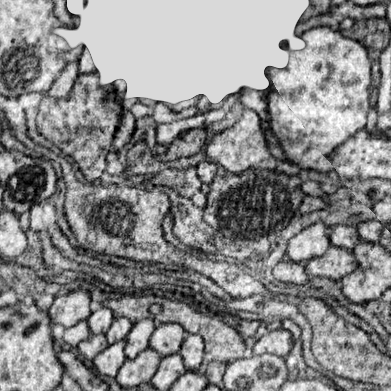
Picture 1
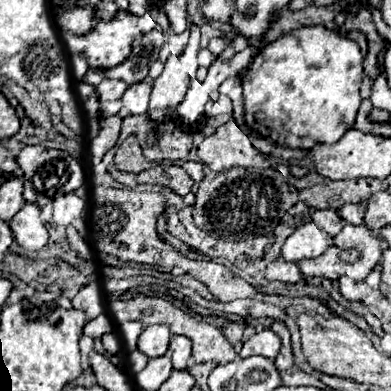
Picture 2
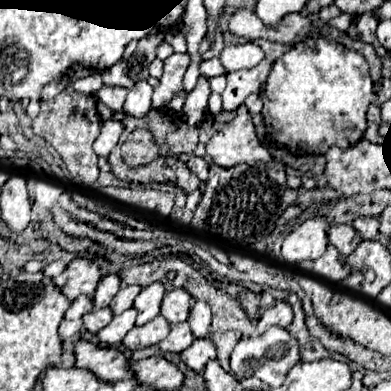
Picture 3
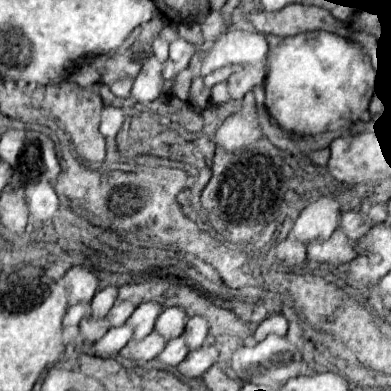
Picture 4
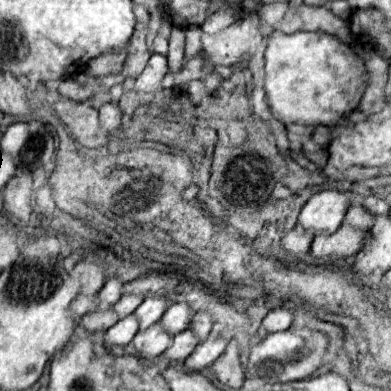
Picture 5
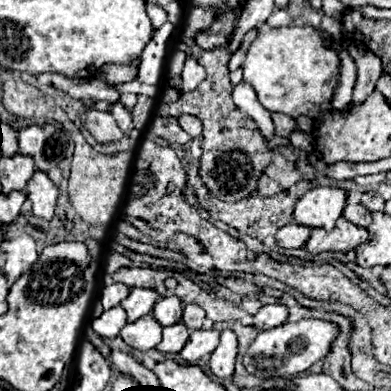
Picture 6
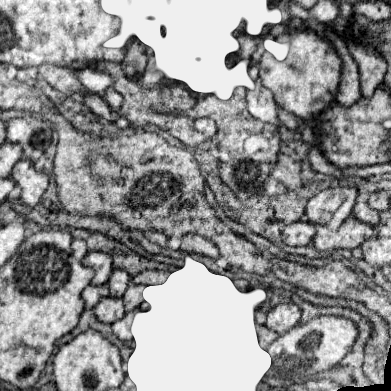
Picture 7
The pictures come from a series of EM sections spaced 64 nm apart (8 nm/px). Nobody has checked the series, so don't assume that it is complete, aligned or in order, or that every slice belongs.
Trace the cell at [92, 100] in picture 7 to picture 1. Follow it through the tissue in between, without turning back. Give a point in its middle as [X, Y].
[124, 136]

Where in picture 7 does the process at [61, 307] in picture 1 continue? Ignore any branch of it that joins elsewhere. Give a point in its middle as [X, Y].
[100, 262]

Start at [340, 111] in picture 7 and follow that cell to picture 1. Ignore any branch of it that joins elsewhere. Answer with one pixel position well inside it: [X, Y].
[364, 156]

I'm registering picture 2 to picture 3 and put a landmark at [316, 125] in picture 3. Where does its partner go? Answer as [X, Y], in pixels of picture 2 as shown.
[302, 110]

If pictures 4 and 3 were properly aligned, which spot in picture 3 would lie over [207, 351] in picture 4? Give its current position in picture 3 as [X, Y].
[212, 339]

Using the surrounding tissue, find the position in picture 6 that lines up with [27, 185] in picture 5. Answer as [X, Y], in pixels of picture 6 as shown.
[45, 191]

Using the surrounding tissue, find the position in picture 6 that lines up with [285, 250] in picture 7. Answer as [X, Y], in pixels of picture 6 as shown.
[279, 248]

